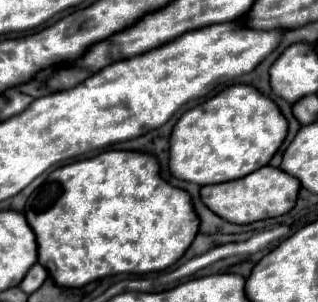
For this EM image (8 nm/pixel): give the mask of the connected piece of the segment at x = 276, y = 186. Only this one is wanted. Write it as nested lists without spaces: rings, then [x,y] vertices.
[[[266,166],[266,168],[260,168],[244,178],[238,178],[238,180],[204,186],[200,190],[200,194],[202,194],[204,204],[212,212],[222,216],[224,220],[236,222],[236,224],[248,224],[248,222],[274,218],[274,216],[282,216],[282,214],[290,212],[296,204],[298,190],[300,190],[300,182],[294,176],[282,172],[280,168]]]

